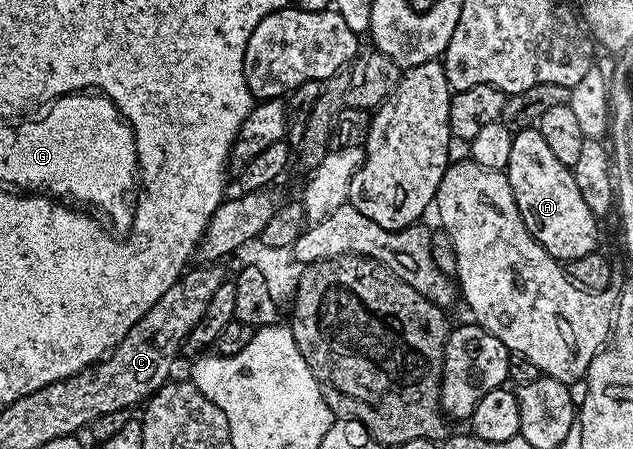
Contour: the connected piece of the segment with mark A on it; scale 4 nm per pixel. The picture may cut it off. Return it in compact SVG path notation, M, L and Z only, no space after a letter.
M536 127L520 129L514 133L512 139L512 155L508 155L508 163L505 167L505 175L512 187L512 195L516 199L516 207L526 224L526 230L548 251L548 255L559 263L565 263L572 259L580 259L580 255L588 255L599 248L598 225L599 218L588 211L588 203L580 196L580 187L576 187L571 166L560 163L548 143L544 143L544 135Z

